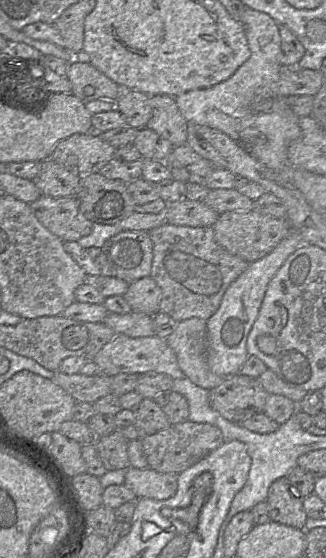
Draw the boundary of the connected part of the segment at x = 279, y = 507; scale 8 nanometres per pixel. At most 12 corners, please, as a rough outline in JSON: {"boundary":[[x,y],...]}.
{"boundary":[[286,477],[269,487],[271,521],[305,530],[299,489]]}

